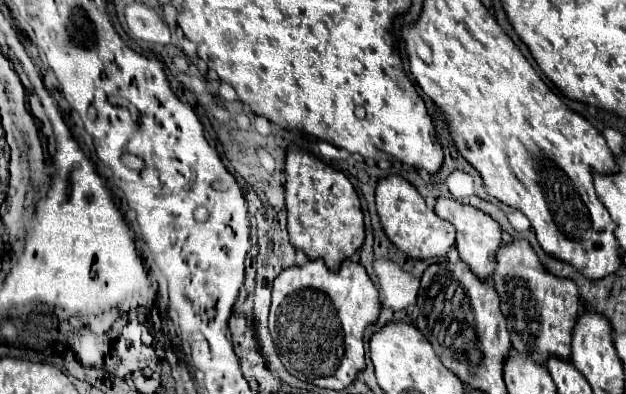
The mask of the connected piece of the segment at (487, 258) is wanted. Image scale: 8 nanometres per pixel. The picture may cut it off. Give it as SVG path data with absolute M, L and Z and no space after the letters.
M440 197L436 201L436 215L444 221L450 221L456 227L456 249L460 253L460 259L464 263L468 263L470 271L480 279L480 281L490 281L494 275L494 265L496 265L496 253L502 245L502 229L500 225L486 213L470 207L470 205L462 205L456 199L448 199L448 197Z

